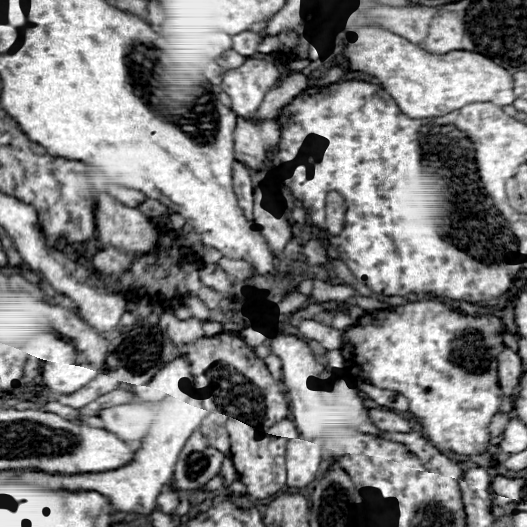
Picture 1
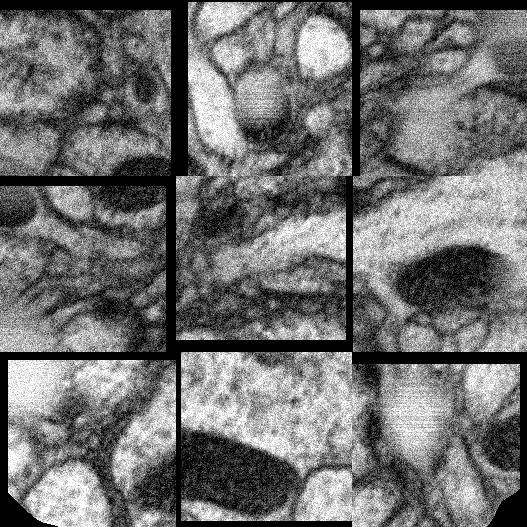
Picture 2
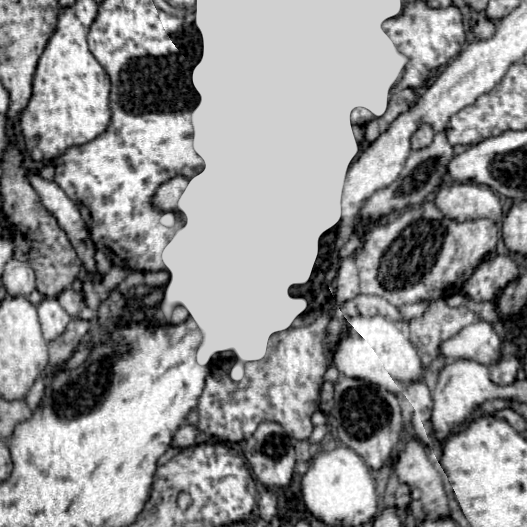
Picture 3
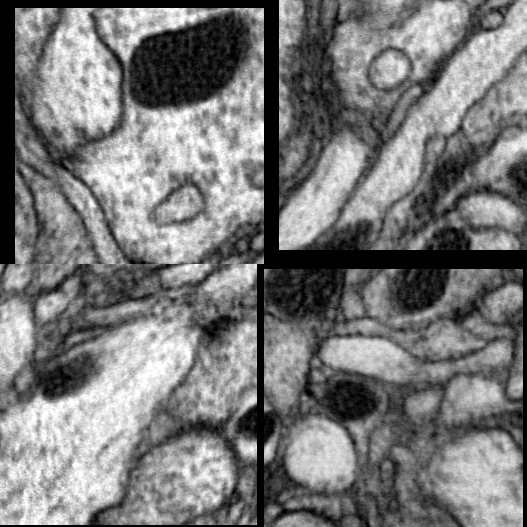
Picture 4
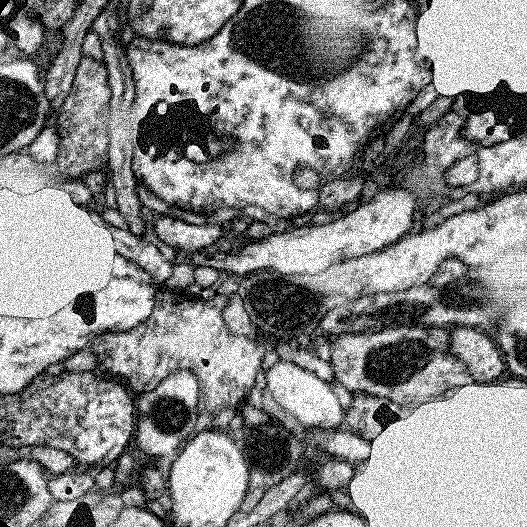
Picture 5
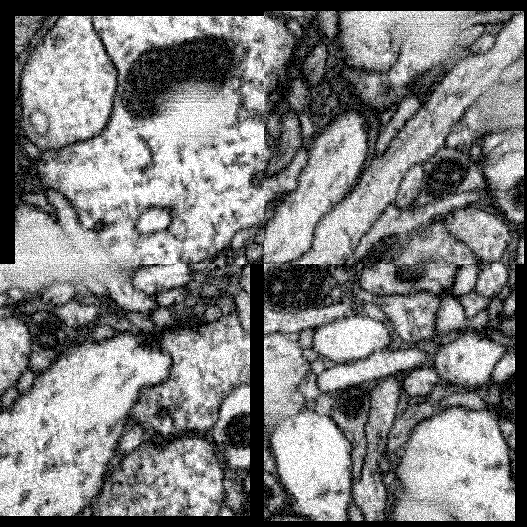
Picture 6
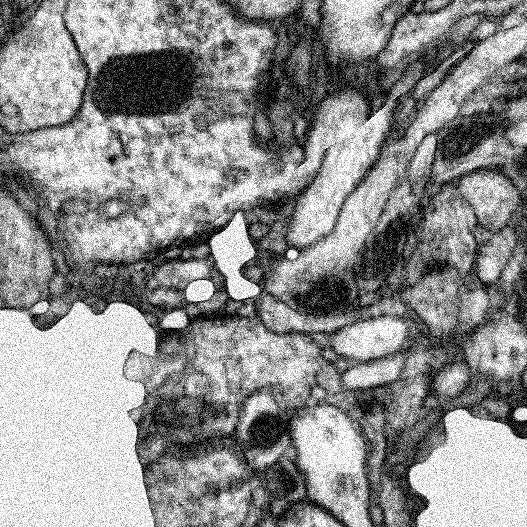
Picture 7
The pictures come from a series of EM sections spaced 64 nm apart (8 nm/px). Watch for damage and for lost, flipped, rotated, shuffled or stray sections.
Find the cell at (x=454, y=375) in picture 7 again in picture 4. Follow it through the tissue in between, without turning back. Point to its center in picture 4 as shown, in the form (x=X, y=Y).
(x=422, y=407)

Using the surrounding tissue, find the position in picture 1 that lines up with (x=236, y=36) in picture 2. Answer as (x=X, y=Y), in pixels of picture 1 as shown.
(x=112, y=428)

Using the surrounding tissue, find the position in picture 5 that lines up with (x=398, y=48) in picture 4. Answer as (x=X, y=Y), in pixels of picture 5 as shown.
(x=479, y=159)

